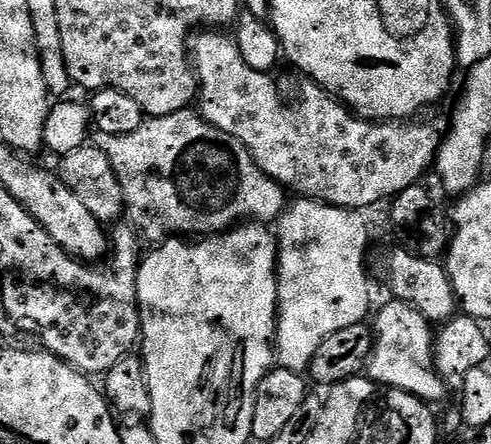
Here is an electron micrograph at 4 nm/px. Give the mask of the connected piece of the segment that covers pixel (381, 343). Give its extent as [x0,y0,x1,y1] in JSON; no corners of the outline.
[366,301,449,405]

